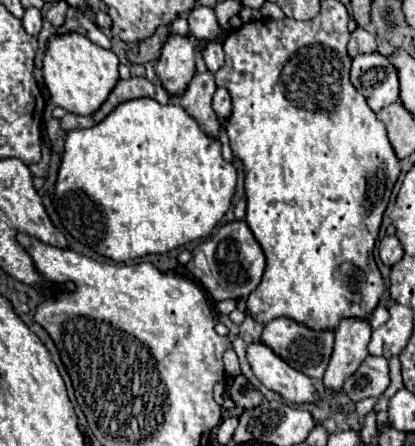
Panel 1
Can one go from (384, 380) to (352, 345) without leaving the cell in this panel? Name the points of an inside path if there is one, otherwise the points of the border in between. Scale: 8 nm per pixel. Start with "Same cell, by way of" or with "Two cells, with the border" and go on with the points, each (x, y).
Two cells, with the border (342, 390), (344, 381), (356, 372), (356, 369), (360, 367), (362, 361), (369, 354)

